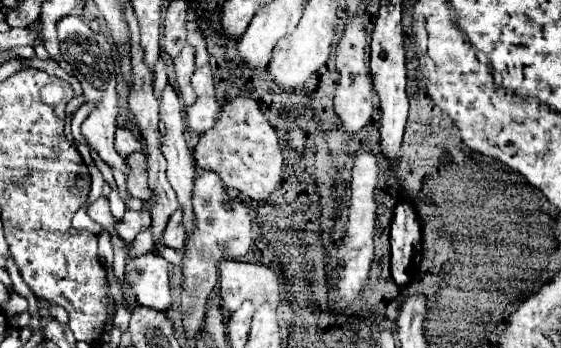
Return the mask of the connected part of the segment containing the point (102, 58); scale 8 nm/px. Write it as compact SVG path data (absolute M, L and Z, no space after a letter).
M63 17L57 23L59 33L59 45L61 53L65 55L65 61L73 65L77 73L77 81L83 87L85 105L93 105L89 117L81 125L81 133L85 135L87 143L99 153L99 157L109 165L117 167L125 175L129 173L129 167L125 165L125 159L119 157L119 153L113 147L115 129L117 129L117 75L115 75L115 51L107 43L107 39L101 33L95 33L87 23L83 23L79 17Z

